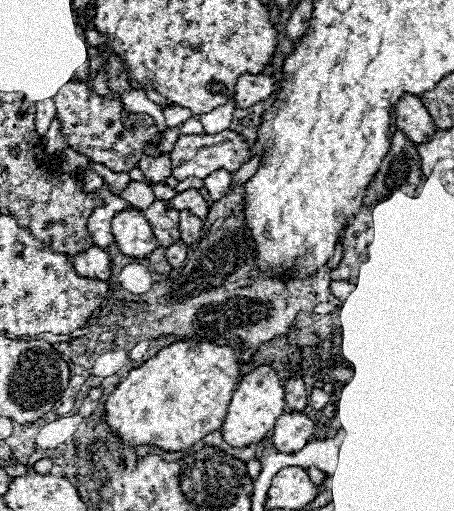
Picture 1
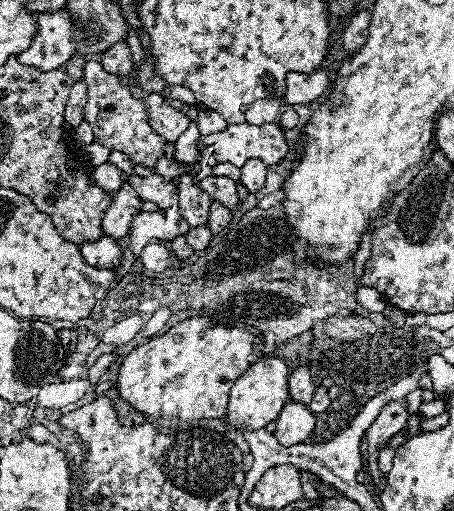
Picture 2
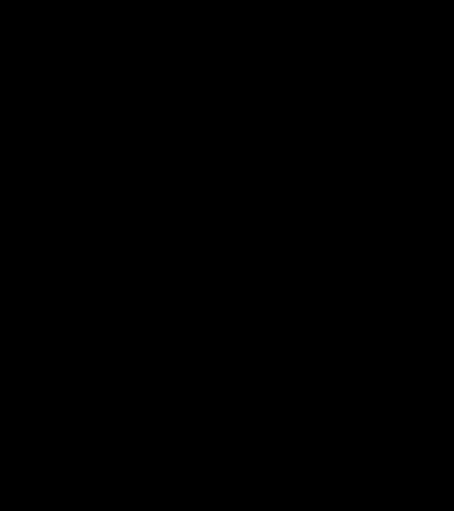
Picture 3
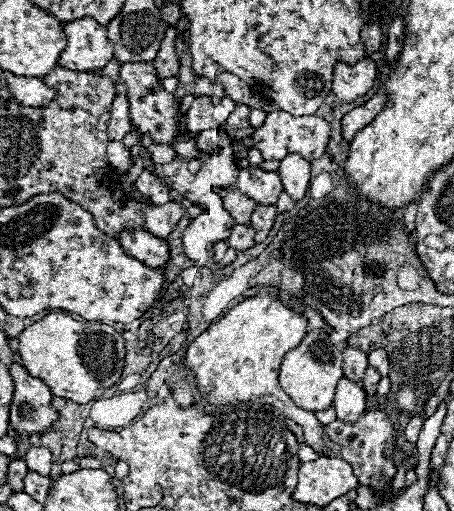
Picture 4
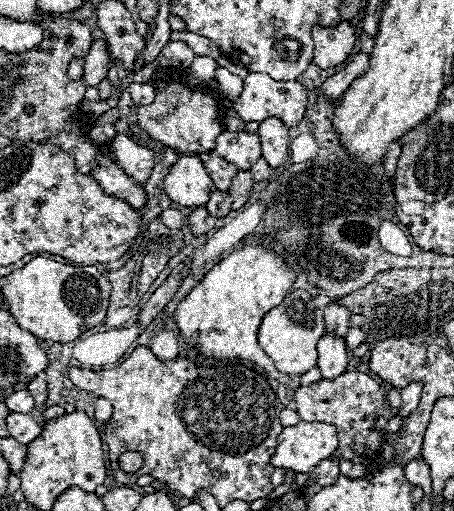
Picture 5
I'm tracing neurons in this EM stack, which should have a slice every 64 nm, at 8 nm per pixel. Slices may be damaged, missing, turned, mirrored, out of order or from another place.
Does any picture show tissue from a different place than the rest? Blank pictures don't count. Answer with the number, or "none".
none

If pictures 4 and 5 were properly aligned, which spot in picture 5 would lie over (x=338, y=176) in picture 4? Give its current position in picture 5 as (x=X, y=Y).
(x=316, y=139)

